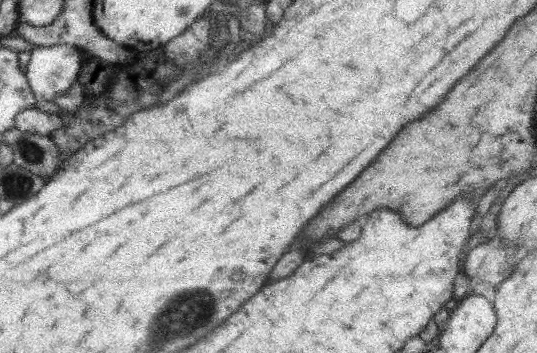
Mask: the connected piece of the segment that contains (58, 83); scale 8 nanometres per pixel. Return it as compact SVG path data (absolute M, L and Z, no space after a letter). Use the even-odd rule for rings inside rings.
M53 44L46 47L33 48L27 61L26 80L36 100L55 102L57 95L63 95L71 85L75 84L82 69L85 55L82 49L72 44Z

